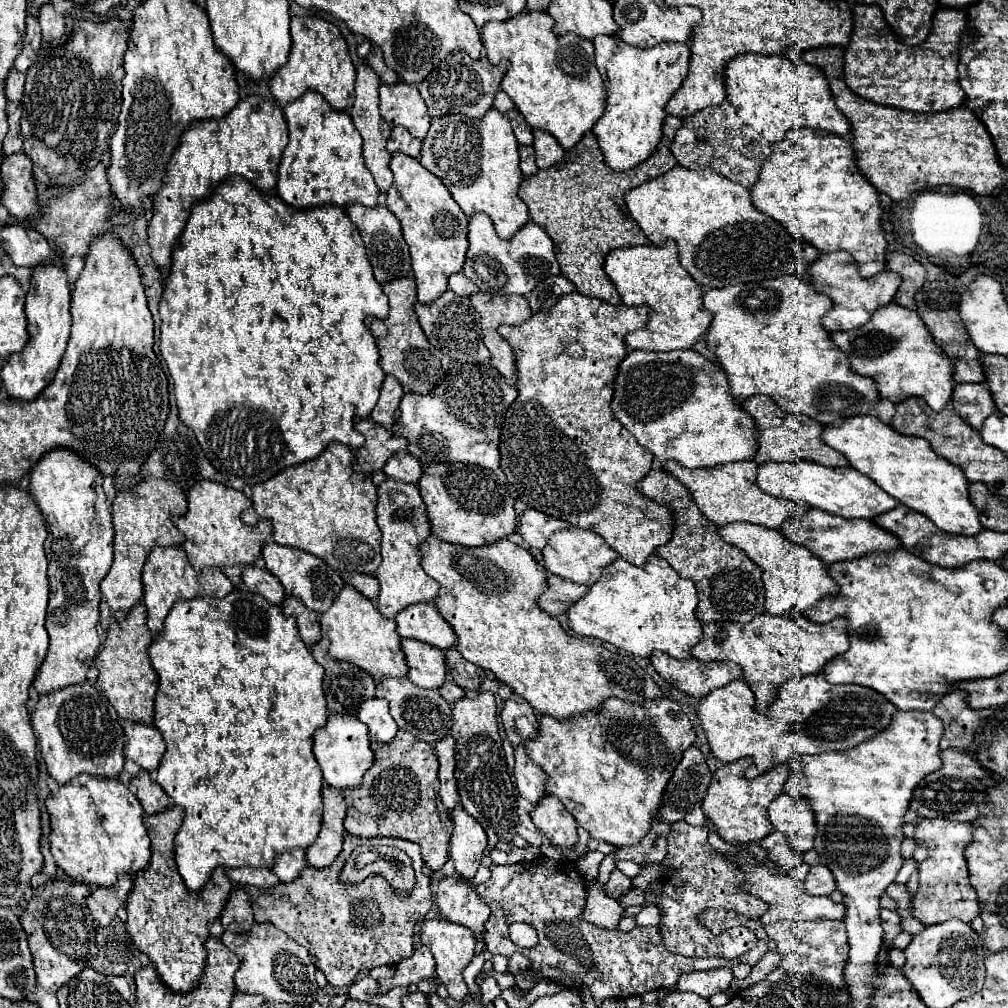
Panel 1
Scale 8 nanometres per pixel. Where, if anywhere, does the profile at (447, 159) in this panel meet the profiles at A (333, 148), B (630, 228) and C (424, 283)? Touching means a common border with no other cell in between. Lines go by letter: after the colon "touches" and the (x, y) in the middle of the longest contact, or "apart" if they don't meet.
A: apart
B: touches (522, 199)
C: touches (444, 185)

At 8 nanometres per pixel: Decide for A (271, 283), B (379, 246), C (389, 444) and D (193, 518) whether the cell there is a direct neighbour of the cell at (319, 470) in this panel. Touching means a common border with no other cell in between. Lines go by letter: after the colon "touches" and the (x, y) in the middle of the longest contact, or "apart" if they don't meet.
A: touches (305, 461)
B: apart
C: touches (355, 464)
D: touches (271, 524)

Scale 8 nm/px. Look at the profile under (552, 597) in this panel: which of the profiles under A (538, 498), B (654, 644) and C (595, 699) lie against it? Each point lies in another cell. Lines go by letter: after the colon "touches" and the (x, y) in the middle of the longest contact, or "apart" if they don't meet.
A: apart
B: touches (577, 599)
C: touches (541, 595)

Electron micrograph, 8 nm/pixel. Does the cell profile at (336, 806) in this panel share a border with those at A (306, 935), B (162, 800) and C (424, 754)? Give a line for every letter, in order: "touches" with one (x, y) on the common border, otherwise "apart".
A: touches (334, 860)
B: apart
C: touches (346, 811)

